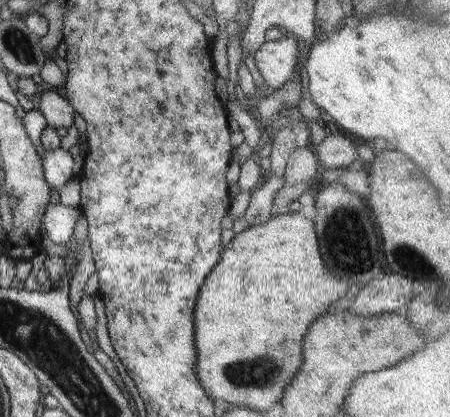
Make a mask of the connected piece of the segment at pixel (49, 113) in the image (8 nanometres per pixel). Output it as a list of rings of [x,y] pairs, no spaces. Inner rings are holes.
[[[50,88],[41,93],[38,111],[45,117],[47,127],[67,129],[73,126],[72,106]]]

